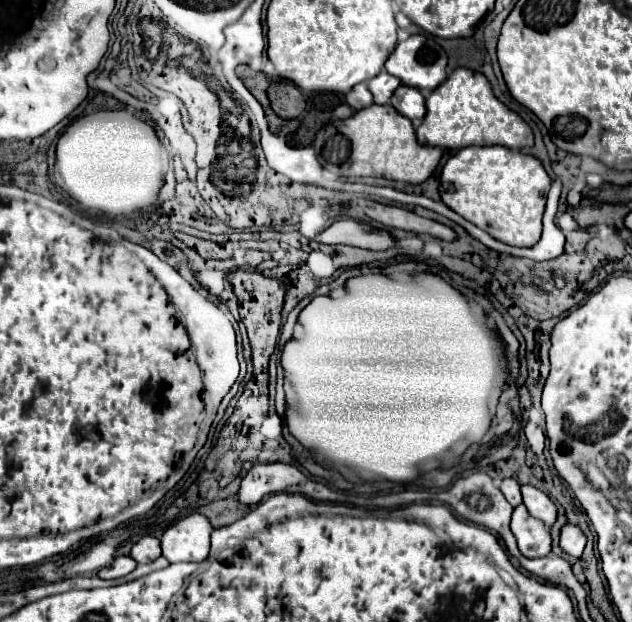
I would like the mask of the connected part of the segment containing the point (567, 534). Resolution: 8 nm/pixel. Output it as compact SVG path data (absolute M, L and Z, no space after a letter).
M571 523L563 525L563 529L561 529L561 549L563 551L567 551L573 557L581 557L585 541L587 539L577 525L571 525Z

